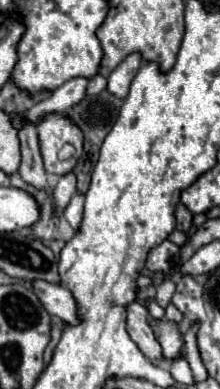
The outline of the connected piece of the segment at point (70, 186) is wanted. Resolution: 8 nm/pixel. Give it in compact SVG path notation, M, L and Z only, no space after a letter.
M66 173L58 179L56 187L52 189L52 197L54 197L54 207L56 213L62 213L64 207L68 205L70 197L76 193L76 175L74 173Z

